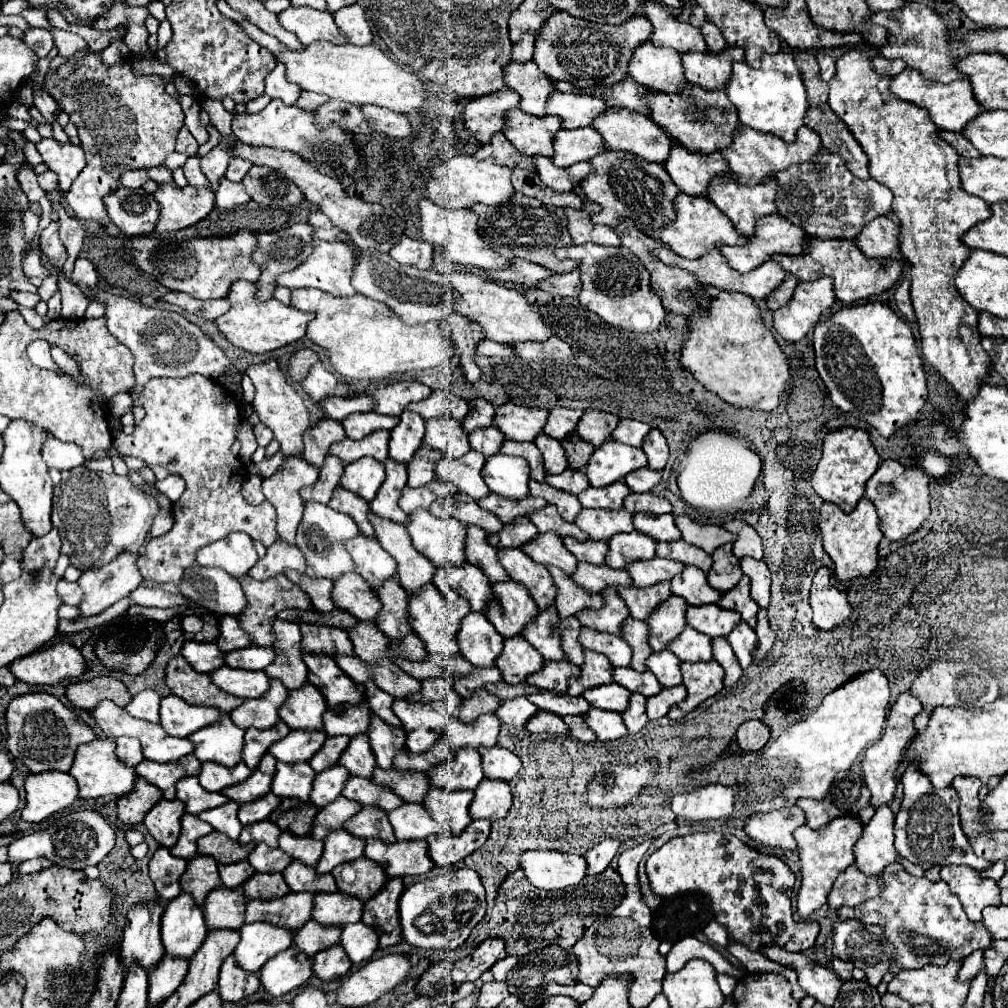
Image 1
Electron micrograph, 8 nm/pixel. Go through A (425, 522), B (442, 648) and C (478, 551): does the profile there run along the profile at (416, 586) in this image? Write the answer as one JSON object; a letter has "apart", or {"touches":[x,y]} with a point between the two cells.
{"A":{"touches":[418,550]},"B":{"touches":[421,592]},"C":"apart"}

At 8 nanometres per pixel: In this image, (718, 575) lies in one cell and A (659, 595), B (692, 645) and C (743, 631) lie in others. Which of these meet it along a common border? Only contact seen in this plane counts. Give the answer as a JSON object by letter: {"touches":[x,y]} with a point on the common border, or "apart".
{"A":"apart","B":"apart","C":"apart"}

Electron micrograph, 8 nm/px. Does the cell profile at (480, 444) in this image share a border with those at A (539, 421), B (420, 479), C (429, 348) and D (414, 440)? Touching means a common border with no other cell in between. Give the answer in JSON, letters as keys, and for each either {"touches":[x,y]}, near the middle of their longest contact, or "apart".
{"A":{"touches":[500,431]},"B":"apart","C":"apart","D":"apart"}

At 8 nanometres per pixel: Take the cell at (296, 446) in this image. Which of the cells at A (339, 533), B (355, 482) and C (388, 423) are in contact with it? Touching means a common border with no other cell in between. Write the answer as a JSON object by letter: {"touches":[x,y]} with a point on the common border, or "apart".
{"A":"apart","B":"apart","C":"apart"}

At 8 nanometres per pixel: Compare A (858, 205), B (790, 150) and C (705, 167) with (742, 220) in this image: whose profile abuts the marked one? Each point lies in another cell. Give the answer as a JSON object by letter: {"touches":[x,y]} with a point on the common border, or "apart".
{"A":{"touches":[777,194]},"B":{"touches":[752,185]},"C":{"touches":[712,183]}}

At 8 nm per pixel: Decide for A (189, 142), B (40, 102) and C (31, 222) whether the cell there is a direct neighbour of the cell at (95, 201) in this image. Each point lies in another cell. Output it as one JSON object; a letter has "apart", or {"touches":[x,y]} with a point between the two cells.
{"A":{"touches":[176,137]},"B":{"touches":[52,97]},"C":"apart"}

